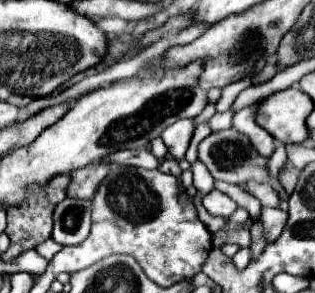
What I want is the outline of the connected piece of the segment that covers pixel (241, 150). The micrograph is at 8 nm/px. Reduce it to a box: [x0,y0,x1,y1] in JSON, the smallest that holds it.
[199,127,289,199]

